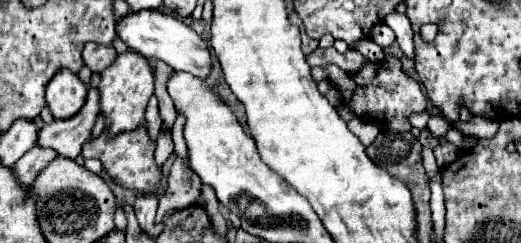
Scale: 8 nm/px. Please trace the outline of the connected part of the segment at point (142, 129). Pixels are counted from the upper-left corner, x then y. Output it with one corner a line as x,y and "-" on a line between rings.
146,121
136,127
136,131
122,131
120,135
108,135
108,131
102,131
98,137
88,139
82,147
84,157
96,157
102,161
104,171
122,187
134,189
138,193
156,193
160,179
162,179
162,167
156,165
154,159
154,141
148,135

